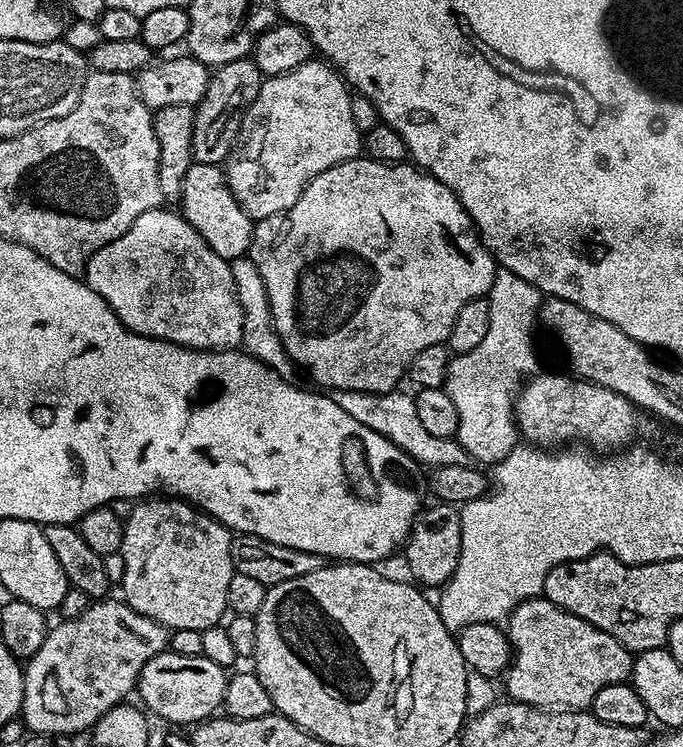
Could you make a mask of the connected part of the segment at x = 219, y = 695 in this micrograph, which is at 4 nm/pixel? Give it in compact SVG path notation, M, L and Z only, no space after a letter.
M165 650L150 658L146 666L142 666L142 674L138 681L138 696L140 692L141 700L139 703L152 716L153 714L161 716L172 724L195 726L215 717L221 711L228 677L229 673L226 669L218 666L218 662L210 662L210 658L205 656L185 658L182 654Z

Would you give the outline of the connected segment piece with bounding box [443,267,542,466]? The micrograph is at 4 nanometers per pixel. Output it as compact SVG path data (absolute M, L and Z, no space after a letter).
M497 267L486 299L490 306L490 330L486 330L486 338L482 338L482 343L474 346L474 350L461 356L453 355L443 390L450 402L454 402L454 410L458 412L458 430L454 439L464 447L466 454L477 465L494 466L502 458L506 458L506 454L510 454L510 450L518 444L516 401L520 389L526 383L525 378L537 371L536 340L532 337L532 331L537 331L538 328L542 294L530 282L526 282L526 278L518 278L518 274Z

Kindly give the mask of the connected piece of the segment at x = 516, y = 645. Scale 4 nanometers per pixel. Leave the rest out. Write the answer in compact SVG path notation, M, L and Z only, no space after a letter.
M543 598L519 604L507 617L506 635L512 645L512 658L506 673L507 695L520 704L549 710L584 710L591 705L594 694L598 694L602 686L623 684L632 674L633 653L625 644L618 642L618 638Z

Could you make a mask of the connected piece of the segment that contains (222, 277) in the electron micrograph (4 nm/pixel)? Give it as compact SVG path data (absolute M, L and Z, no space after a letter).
M161 206L142 214L134 221L134 226L122 234L122 238L114 238L114 242L95 252L86 269L86 283L132 332L181 344L183 348L196 348L199 352L239 349L242 306L234 290L231 263L214 254L202 234L198 234L198 230L194 230L179 211L167 212L166 209Z

